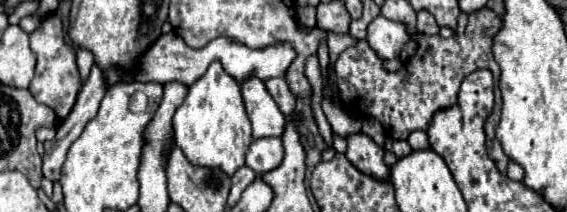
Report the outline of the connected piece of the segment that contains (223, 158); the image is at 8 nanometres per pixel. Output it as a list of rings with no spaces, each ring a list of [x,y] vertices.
[[[213,62],[209,70],[189,86],[189,94],[173,116],[175,146],[179,146],[185,158],[193,166],[219,168],[227,176],[233,176],[237,168],[245,164],[245,152],[251,138],[251,122],[247,118],[239,82],[233,80],[219,62]]]

